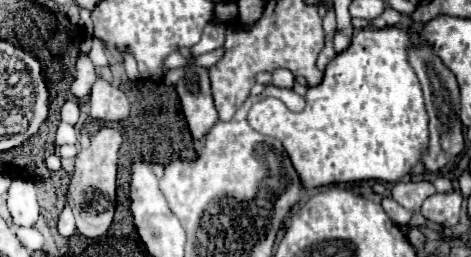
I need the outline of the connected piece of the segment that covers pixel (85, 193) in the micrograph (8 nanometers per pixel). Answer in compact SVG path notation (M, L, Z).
M102 128L92 136L90 148L76 156L76 170L68 184L68 204L76 216L76 228L82 236L98 238L112 226L116 210L116 172L118 172L118 150L122 146L122 134L114 128Z

